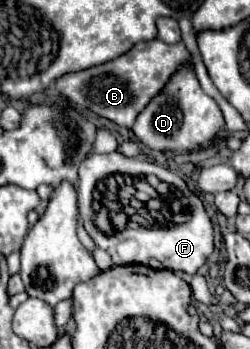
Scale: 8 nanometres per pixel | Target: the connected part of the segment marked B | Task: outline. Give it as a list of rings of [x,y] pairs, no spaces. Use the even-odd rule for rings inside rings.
[[[140,41],[122,57],[60,77],[54,85],[56,89],[74,105],[82,109],[90,109],[96,115],[110,119],[118,127],[130,129],[138,117],[138,113],[162,91],[166,79],[178,71],[178,67],[192,65],[192,55],[186,45],[180,41],[176,45],[168,45],[164,41]]]

